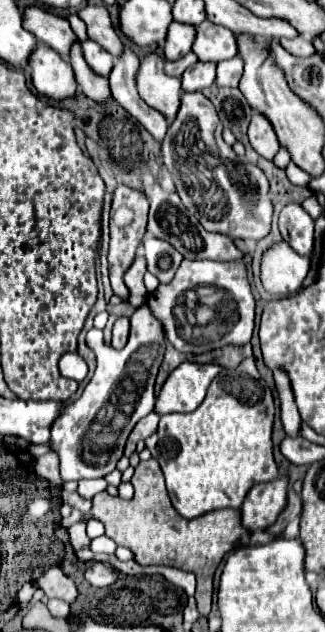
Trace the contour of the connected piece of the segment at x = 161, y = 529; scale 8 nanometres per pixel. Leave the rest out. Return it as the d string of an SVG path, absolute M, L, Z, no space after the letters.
M155 458L147 462L139 462L133 474L133 500L121 500L107 492L101 492L93 498L93 508L87 514L73 510L69 518L63 520L63 526L69 528L75 522L87 522L91 518L99 520L105 526L109 538L113 538L119 546L129 548L135 554L137 564L141 566L173 566L181 570L189 570L197 576L197 606L201 616L207 616L211 610L211 596L213 596L213 574L223 560L223 556L237 548L249 530L241 524L241 510L235 508L221 508L209 514L203 514L195 520L185 520L177 514L171 506L167 496L165 478Z

